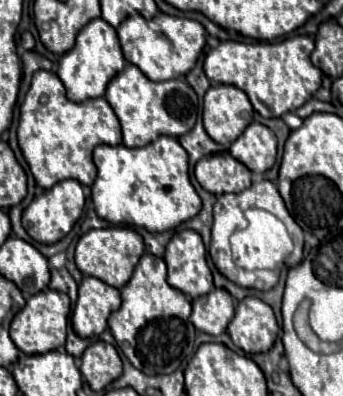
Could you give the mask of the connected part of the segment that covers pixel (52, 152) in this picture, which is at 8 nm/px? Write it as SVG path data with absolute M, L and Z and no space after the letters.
M36 71L30 91L20 105L18 143L36 183L44 189L64 179L78 179L82 185L92 185L96 165L92 151L96 145L120 145L122 131L116 113L104 97L86 99L82 103L66 97L66 87L52 71Z

